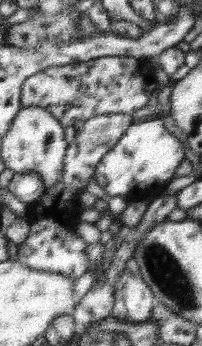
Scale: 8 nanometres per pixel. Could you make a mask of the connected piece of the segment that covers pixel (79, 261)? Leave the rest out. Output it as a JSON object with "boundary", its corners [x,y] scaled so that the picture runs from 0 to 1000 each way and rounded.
{"boundary":[[[540,329],[495,332],[416,350],[411,370],[381,376],[371,402],[337,419],[322,457],[322,494],[302,529],[223,546],[218,558],[139,590],[129,633],[144,639],[149,673],[109,708],[89,708],[84,751],[168,783],[228,783],[228,789],[287,789],[337,806],[386,806],[436,777],[436,749],[416,737],[426,699],[406,685],[366,673],[391,618],[386,561],[426,535],[426,523],[475,500],[500,460],[559,431],[594,408],[619,379],[653,355],[653,332]]]}

